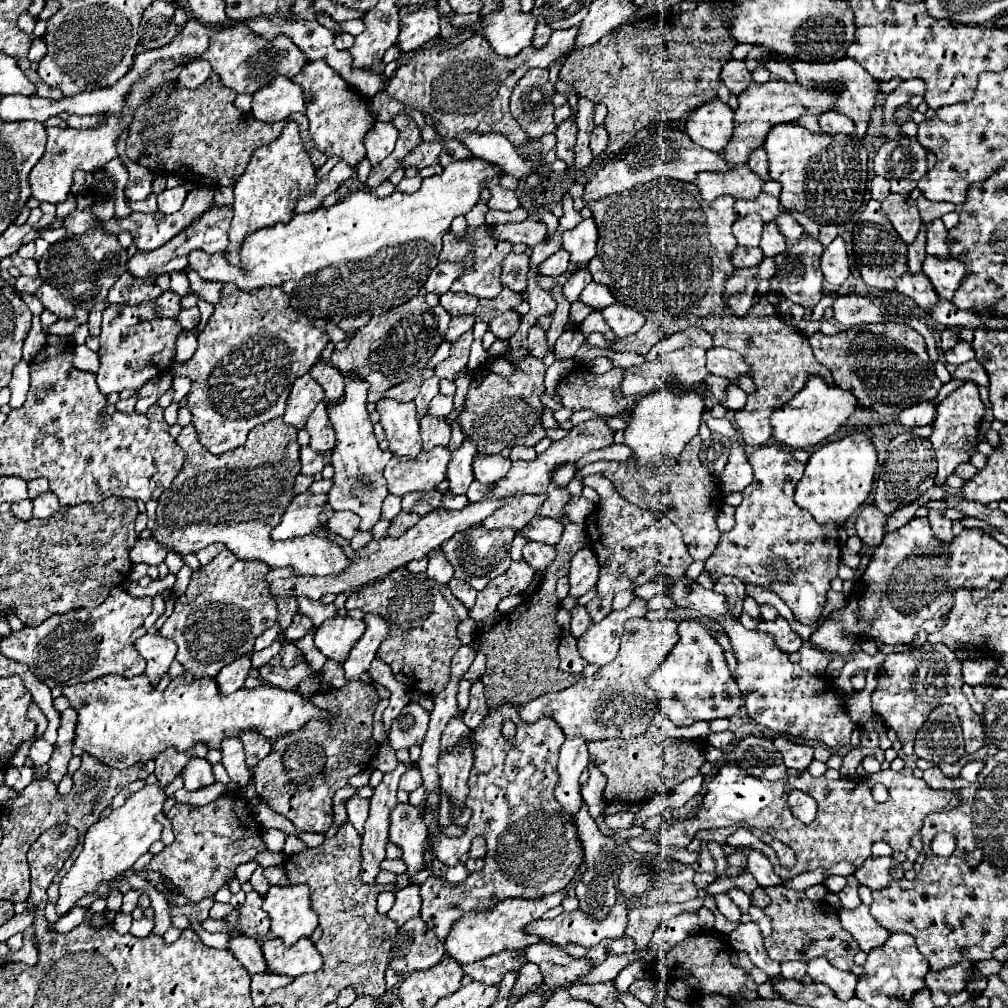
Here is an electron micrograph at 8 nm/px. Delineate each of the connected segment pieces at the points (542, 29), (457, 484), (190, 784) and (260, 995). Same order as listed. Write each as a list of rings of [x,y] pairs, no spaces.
[[[537,23],[537,31],[535,31],[535,37],[533,37],[533,45],[535,45],[535,47],[543,47],[543,45],[549,41],[551,33],[553,33],[553,29],[551,29],[549,25]]]
[[[469,437],[463,441],[459,449],[451,453],[451,461],[447,465],[447,479],[449,479],[449,491],[453,495],[465,493],[469,485],[473,483],[473,459],[477,457],[477,445]]]
[[[191,757],[191,761],[183,769],[183,783],[187,791],[197,791],[207,785],[213,785],[215,777],[211,771],[211,763],[207,759]]]
[[[263,973],[263,975],[251,975],[251,995],[253,995],[253,1005],[263,1007],[267,995],[279,987],[285,987],[291,983],[291,977],[281,977],[273,973]]]

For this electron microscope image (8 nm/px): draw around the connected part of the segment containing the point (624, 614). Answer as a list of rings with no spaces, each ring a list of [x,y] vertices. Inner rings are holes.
[[[635,597],[625,609],[611,611],[601,623],[591,625],[579,639],[577,649],[587,663],[607,665],[619,653],[619,641],[623,635],[623,623],[629,617],[645,617],[647,605],[643,599]]]

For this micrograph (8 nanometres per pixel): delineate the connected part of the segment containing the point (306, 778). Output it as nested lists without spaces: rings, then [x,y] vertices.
[[[355,681],[339,689],[321,689],[309,701],[327,711],[331,721],[307,721],[303,729],[279,737],[271,753],[255,765],[257,795],[277,813],[307,833],[325,833],[333,823],[333,795],[347,781],[361,773],[377,755],[377,741],[371,737],[373,713],[379,703],[373,685]]]

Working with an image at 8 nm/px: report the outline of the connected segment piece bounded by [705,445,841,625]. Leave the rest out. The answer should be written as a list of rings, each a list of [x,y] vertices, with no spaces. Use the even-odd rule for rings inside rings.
[[[765,445],[747,459],[755,473],[753,483],[743,491],[743,501],[735,511],[733,531],[721,535],[715,553],[705,561],[705,569],[713,579],[731,575],[743,583],[775,591],[801,623],[815,625],[841,559],[837,525],[819,525],[795,505],[793,493],[805,465],[787,449]]]

